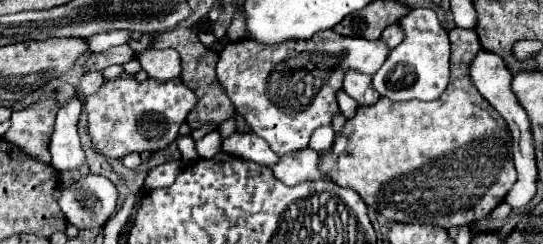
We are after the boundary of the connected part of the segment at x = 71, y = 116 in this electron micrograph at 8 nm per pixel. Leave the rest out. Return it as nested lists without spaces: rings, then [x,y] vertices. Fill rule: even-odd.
[[[72,98],[58,110],[56,128],[54,128],[54,134],[50,140],[52,166],[58,172],[78,170],[86,162],[78,132],[76,132],[80,110],[82,110],[82,106],[80,106],[78,98]]]

